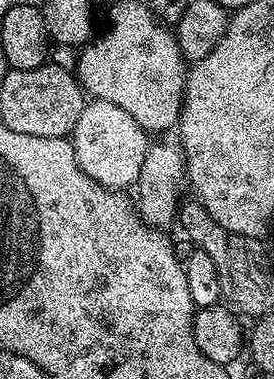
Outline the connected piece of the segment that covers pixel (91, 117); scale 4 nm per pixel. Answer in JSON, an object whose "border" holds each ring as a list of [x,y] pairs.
{"border":[[[90,98],[83,113],[79,113],[71,142],[83,173],[99,185],[114,189],[129,189],[136,184],[139,169],[143,169],[143,157],[147,157],[151,146],[150,136],[131,113],[111,105],[111,101],[95,98]]]}

